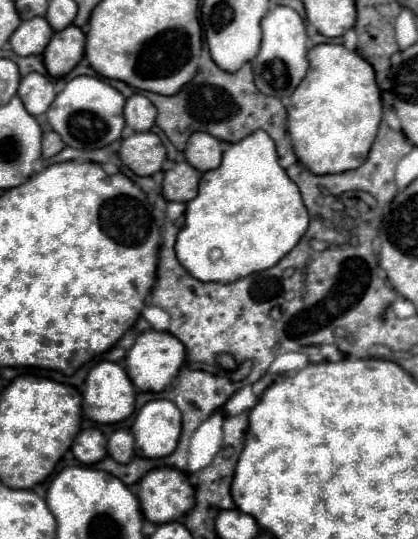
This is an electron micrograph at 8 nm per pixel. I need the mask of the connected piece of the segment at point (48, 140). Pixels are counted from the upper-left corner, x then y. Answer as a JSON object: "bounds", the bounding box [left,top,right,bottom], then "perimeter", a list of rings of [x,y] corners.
{"bounds":[43,132,65,158],"perimeter":[[[57,132],[43,134],[43,158],[51,158],[57,152],[61,152],[63,148],[65,148],[65,142],[61,140],[61,136],[57,136]]]}

